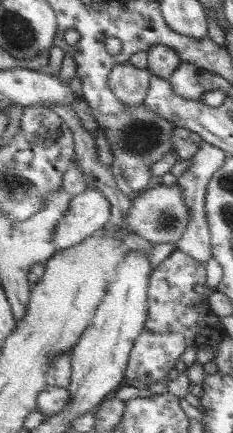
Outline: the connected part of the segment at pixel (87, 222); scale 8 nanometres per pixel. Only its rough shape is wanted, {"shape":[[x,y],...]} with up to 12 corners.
{"shape":[[89,185],[57,227],[57,249],[111,225],[113,205]]}

